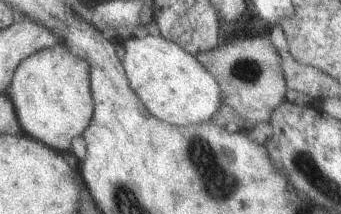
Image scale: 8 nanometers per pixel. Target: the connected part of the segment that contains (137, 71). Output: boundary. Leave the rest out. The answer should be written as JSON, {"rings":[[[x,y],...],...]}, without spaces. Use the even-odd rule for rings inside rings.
{"rings":[[[147,35],[143,39],[129,37],[127,41],[121,41],[121,47],[125,49],[121,63],[127,81],[153,117],[173,127],[199,125],[217,119],[219,109],[223,105],[219,83],[195,59],[195,55],[183,51],[177,43],[171,43],[161,35],[159,37]]]}

